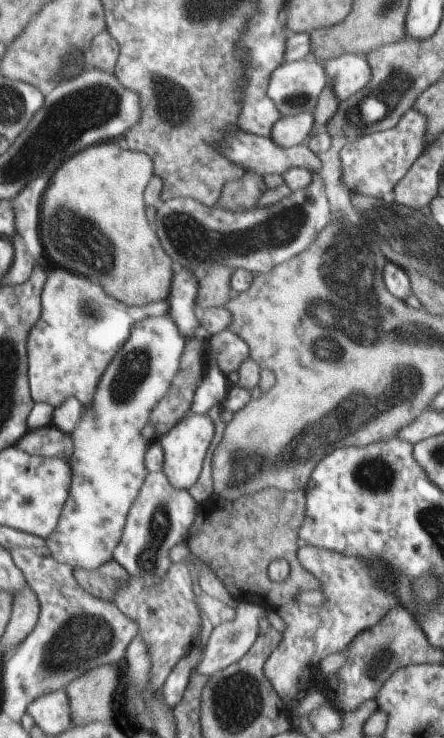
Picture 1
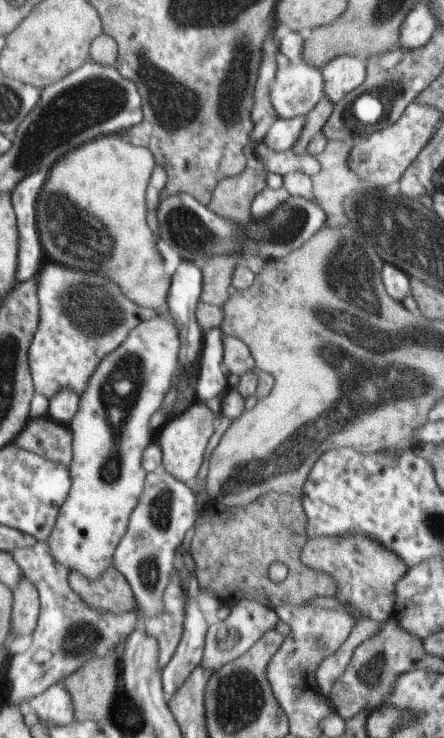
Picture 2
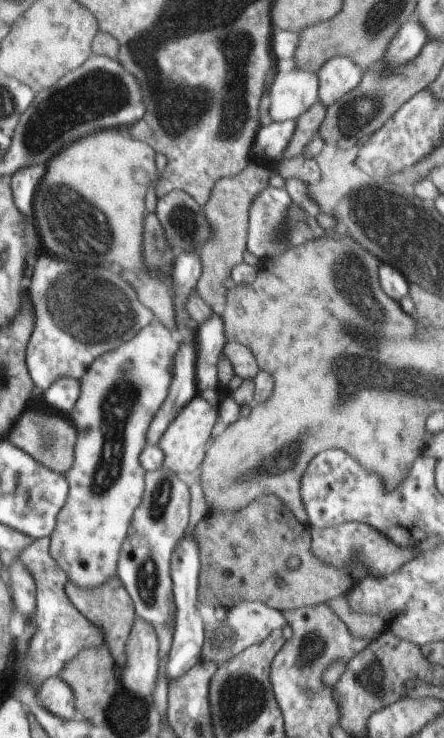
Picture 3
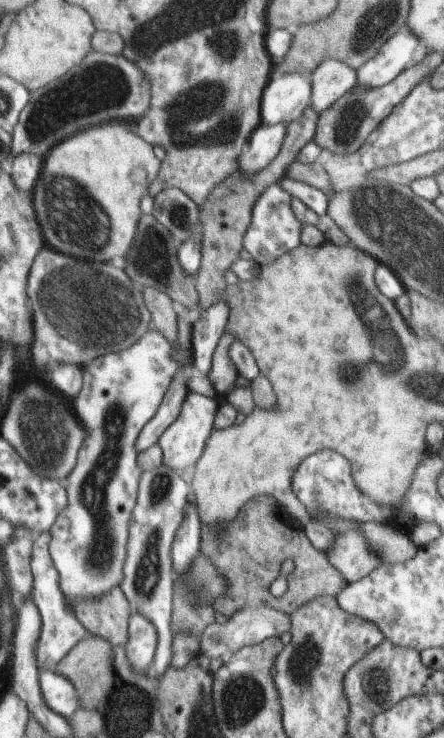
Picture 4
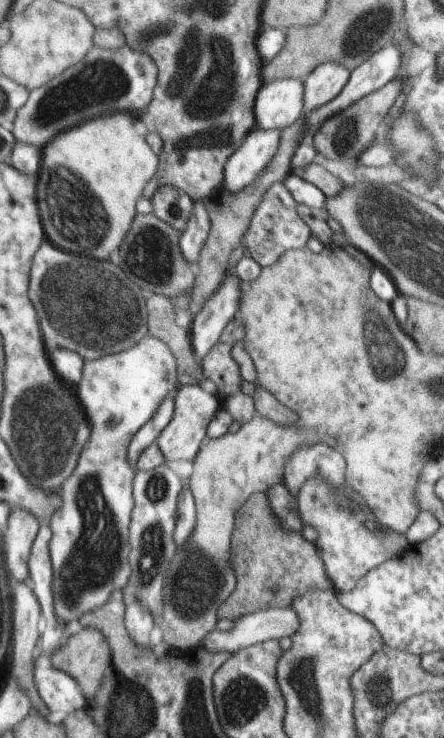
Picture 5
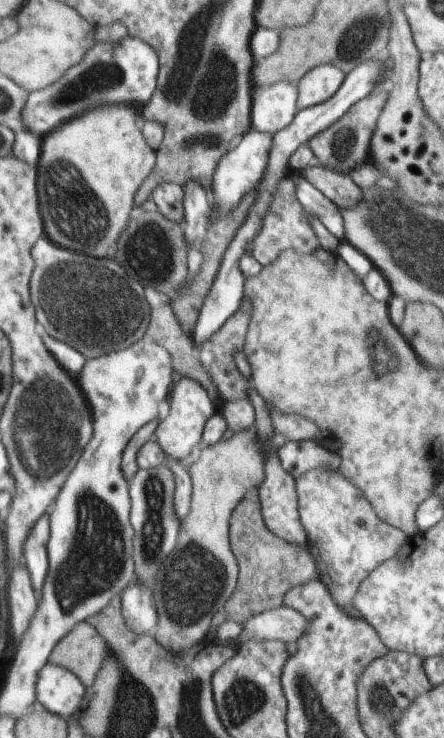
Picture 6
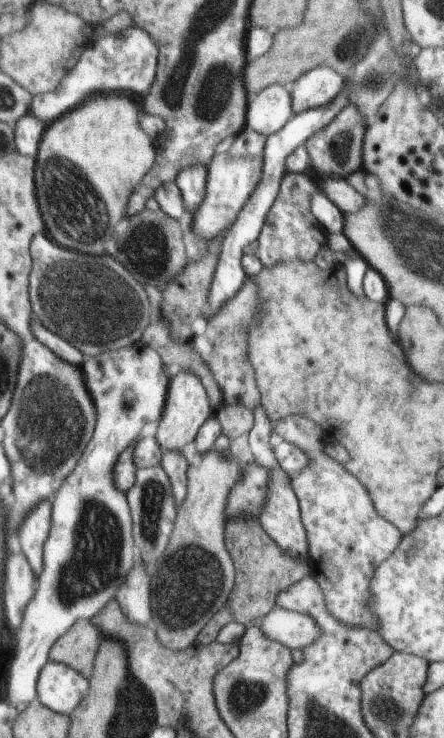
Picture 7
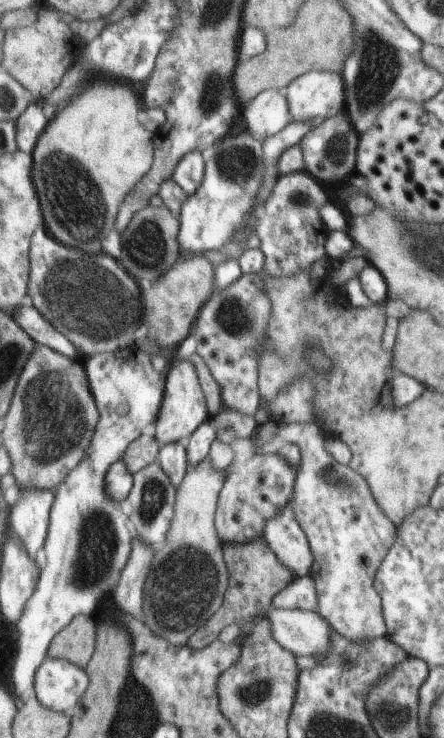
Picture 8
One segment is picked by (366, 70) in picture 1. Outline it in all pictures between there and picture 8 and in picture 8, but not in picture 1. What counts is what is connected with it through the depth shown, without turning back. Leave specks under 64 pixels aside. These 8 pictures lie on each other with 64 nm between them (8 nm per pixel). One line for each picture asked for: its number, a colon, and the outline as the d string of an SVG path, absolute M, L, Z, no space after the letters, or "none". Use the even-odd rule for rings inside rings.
2: M339 56L329 60L321 68L321 74L325 80L325 98L337 104L351 92L361 90L363 80L367 80L367 66L363 58Z
3: M331 58L327 60L317 76L319 76L319 102L327 108L335 104L335 100L353 92L363 80L365 68L355 64L349 58Z
4: M327 60L323 62L313 74L313 92L311 92L311 108L321 112L329 108L337 98L343 98L351 92L359 78L357 72L341 60Z
5: M337 62L321 64L317 66L309 76L305 76L305 96L303 96L303 106L305 114L315 112L317 108L325 106L333 98L343 92L351 78L351 70Z
6: M323 64L307 72L299 82L295 82L299 88L299 110L307 110L331 100L331 96L335 96L345 82L343 78L347 76L335 64Z
7: M327 66L313 68L291 86L295 114L327 106L331 100L335 100L335 96L339 96L343 86L343 78L337 70Z
8: M313 70L285 88L289 110L295 122L313 122L315 126L331 116L337 116L337 110L343 104L343 84L339 76L331 72Z

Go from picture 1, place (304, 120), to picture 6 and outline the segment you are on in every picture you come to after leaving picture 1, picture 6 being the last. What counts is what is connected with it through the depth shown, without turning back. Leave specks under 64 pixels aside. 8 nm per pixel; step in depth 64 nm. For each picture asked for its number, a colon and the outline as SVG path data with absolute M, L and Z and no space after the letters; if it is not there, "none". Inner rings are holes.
2: M295 116L291 120L277 118L277 122L267 130L263 140L271 150L285 152L295 146L299 136L303 134L303 128L305 128L305 116Z
3: M289 120L289 122L273 122L259 130L259 136L255 136L255 144L263 150L267 162L279 160L283 156L287 144L295 136L295 128L297 120Z
4: M275 124L275 126L259 126L249 136L247 152L239 156L239 172L253 176L255 172L261 172L279 156L279 150L283 148L283 140L287 136L289 124Z
5: M261 130L249 132L243 146L227 160L227 170L223 178L223 188L229 192L239 192L249 186L275 158L281 144L281 130Z
6: M249 130L243 140L239 140L239 144L235 148L231 148L231 152L227 152L215 170L213 176L213 186L211 186L211 198L215 200L215 210L219 216L225 216L227 212L231 212L239 200L243 200L243 196L247 192L251 192L255 188L255 184L259 184L259 180L263 178L263 174L267 172L267 162L271 156L271 148L273 148L273 134L263 134L259 130Z

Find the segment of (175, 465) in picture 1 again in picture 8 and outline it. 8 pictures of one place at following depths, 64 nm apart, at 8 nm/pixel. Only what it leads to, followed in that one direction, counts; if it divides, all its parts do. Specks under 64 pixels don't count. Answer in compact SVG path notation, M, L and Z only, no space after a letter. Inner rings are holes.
M191 362L175 364L175 368L167 376L167 396L163 400L163 408L157 420L157 434L161 446L169 444L187 444L191 436L197 432L201 424L207 422L207 410L205 410L205 394L201 390L199 378L195 374L195 366Z

